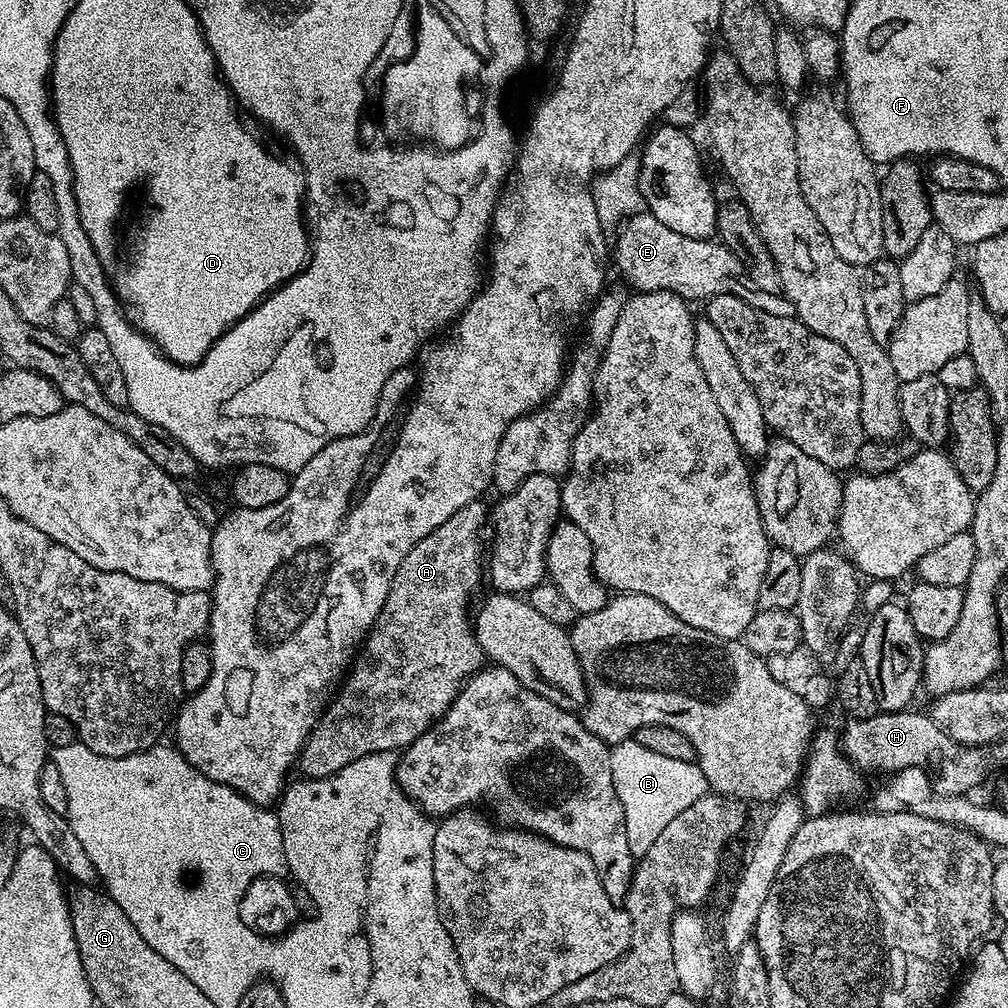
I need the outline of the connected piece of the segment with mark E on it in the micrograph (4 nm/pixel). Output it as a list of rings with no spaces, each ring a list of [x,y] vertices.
[[[651,214],[631,217],[620,230],[616,248],[614,244],[616,264],[624,271],[625,278],[632,280],[636,292],[666,290],[689,302],[704,302],[718,294],[734,294],[768,314],[778,314],[780,318],[796,315],[796,307],[788,301],[787,296],[757,292],[750,287],[747,279],[739,280],[736,277],[745,275],[746,264],[727,243],[715,239],[686,238],[686,234],[670,230],[670,226],[662,226],[662,222],[655,220]]]

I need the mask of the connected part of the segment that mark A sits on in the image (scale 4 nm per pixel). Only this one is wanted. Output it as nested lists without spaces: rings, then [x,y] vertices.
[[[483,499],[471,500],[462,506],[462,510],[442,522],[438,530],[422,538],[422,542],[418,542],[414,550],[402,558],[402,566],[378,618],[365,636],[350,671],[331,697],[323,716],[300,752],[298,768],[304,771],[305,777],[320,780],[324,776],[333,776],[366,754],[395,753],[407,748],[447,714],[456,695],[468,683],[468,677],[475,676],[485,667],[485,652],[473,632],[470,608],[468,612],[468,603],[480,584],[480,572],[482,576],[486,564],[486,548],[480,545],[480,527],[487,520],[489,523],[490,508],[484,503]]]

